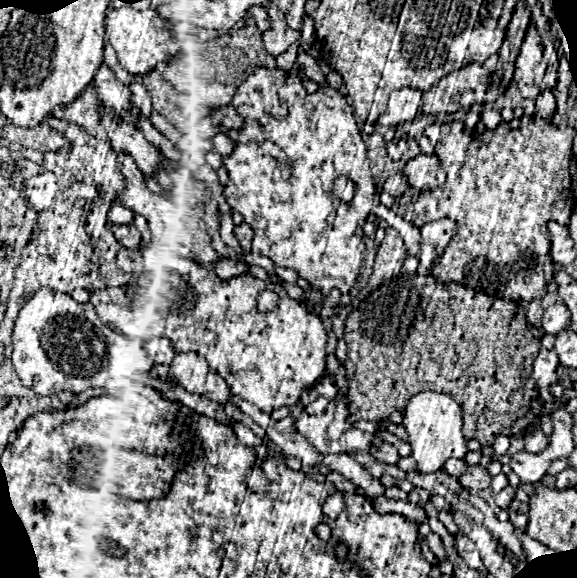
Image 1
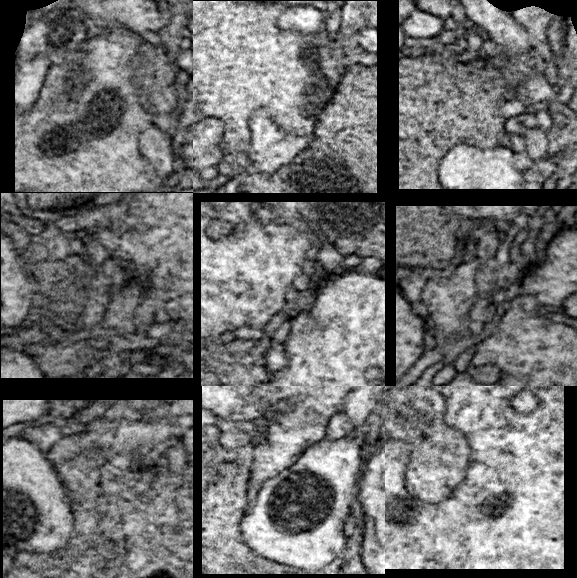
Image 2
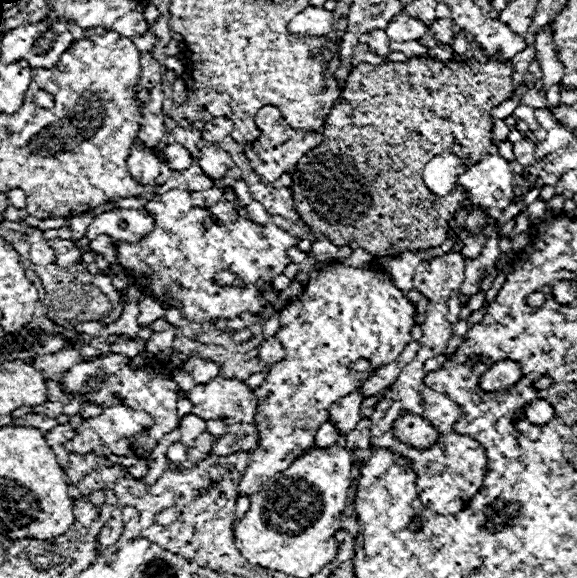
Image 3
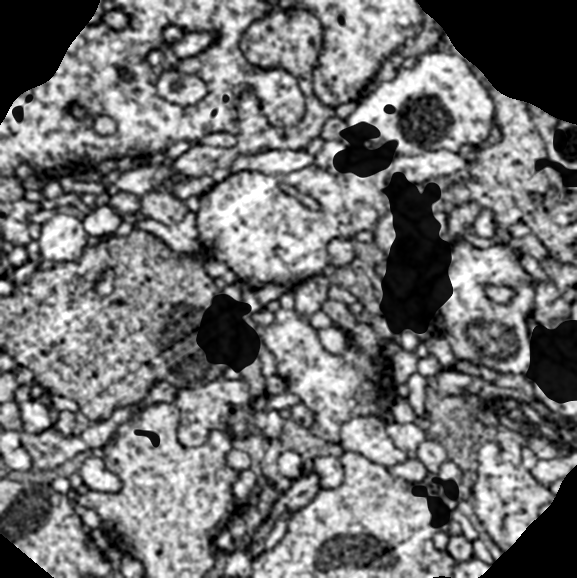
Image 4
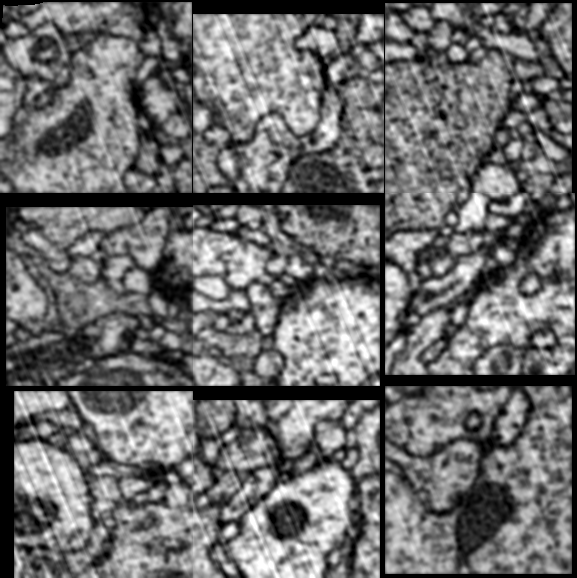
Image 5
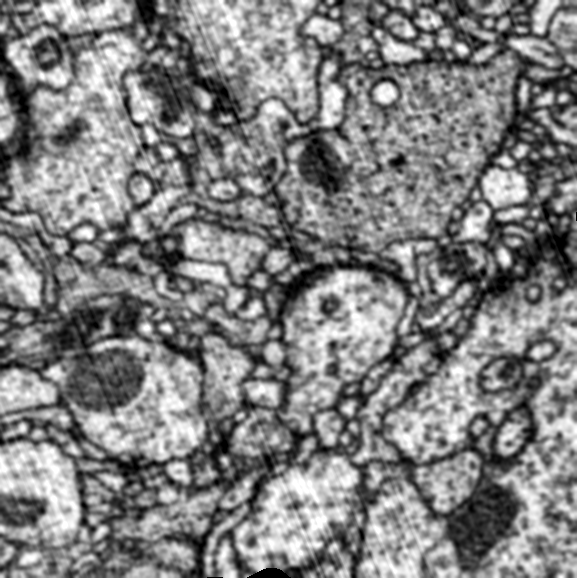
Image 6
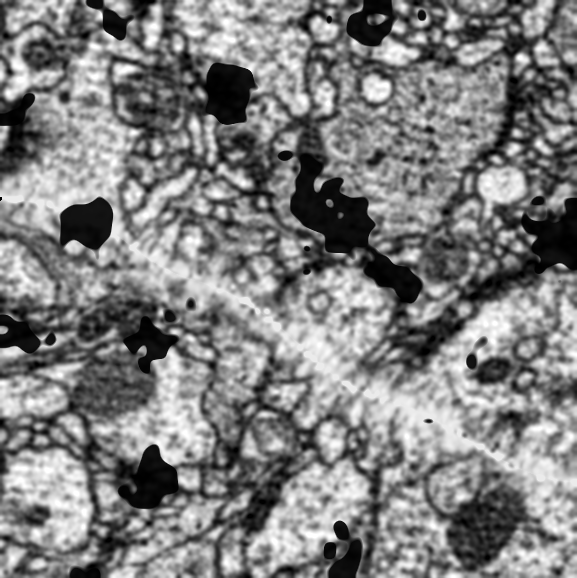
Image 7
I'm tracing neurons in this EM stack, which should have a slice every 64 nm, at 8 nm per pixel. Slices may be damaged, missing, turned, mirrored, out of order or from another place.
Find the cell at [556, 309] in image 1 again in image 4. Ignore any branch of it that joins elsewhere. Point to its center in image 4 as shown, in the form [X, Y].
[65, 423]

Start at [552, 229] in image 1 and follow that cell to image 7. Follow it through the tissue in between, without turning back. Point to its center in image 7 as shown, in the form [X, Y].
[324, 31]

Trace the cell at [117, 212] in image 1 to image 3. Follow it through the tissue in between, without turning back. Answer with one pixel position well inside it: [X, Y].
[177, 453]

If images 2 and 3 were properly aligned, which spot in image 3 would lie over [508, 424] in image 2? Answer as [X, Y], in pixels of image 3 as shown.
[522, 434]

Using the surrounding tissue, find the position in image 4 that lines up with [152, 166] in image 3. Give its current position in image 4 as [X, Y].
[315, 471]

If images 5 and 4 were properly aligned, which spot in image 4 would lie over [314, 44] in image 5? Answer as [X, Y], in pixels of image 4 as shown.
[102, 471]

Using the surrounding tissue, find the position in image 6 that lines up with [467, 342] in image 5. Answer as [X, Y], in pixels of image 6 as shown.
[470, 353]

